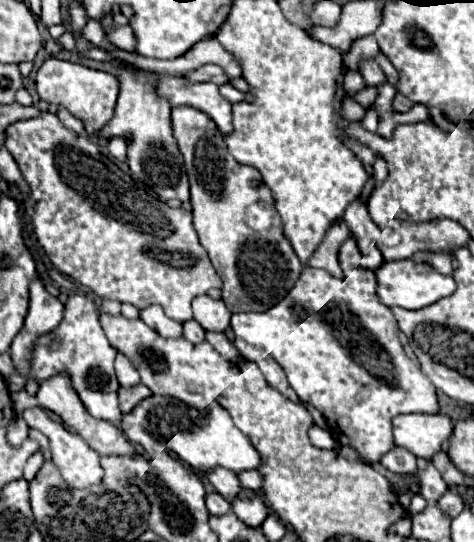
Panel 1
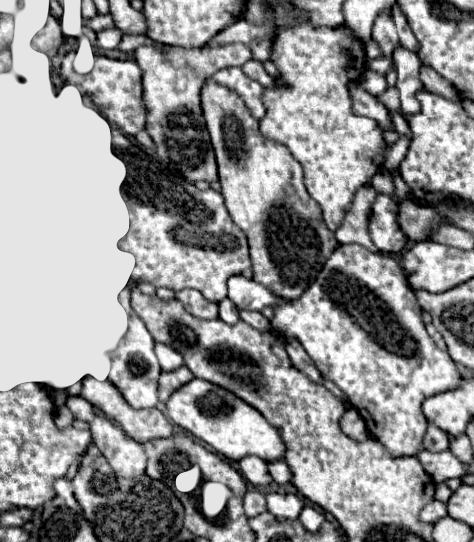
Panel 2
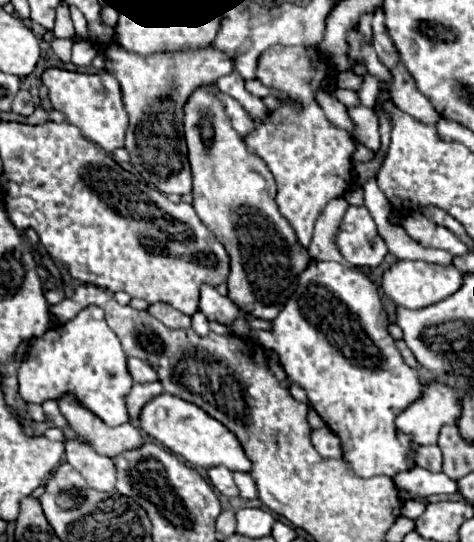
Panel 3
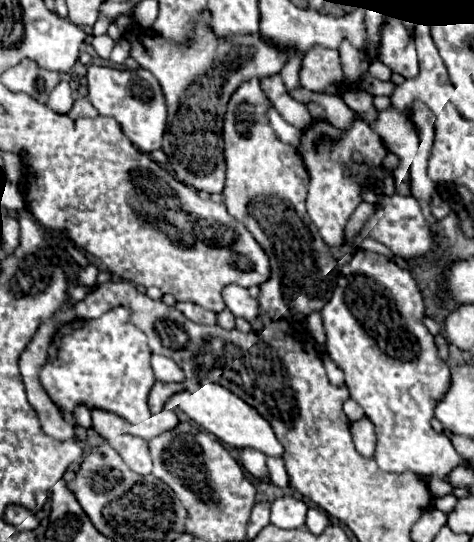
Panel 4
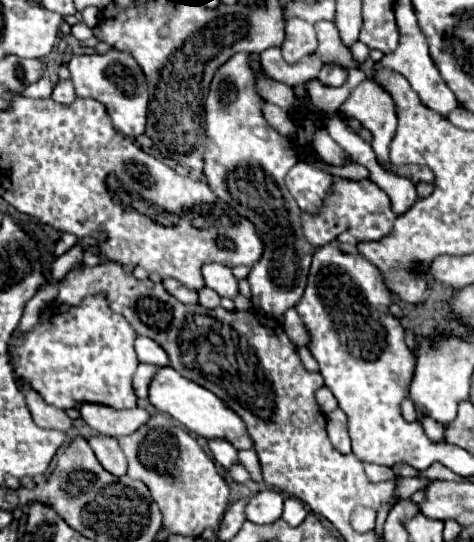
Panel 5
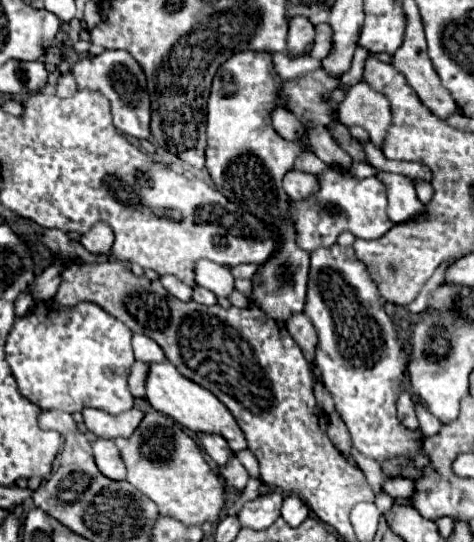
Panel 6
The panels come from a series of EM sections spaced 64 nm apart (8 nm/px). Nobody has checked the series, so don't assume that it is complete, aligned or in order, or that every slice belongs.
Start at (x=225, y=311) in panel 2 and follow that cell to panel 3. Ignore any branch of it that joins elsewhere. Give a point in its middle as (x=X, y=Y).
(x=200, y=323)

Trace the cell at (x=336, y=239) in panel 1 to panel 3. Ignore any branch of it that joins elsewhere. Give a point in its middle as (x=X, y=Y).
(x=323, y=247)

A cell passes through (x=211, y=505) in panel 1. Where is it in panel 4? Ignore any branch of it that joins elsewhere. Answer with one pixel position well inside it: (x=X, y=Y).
(x=260, y=520)

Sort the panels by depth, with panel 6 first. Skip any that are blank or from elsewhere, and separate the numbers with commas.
6, 5, 4, 3, 2, 1

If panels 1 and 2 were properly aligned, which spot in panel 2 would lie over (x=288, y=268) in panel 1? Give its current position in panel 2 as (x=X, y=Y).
(x=322, y=243)

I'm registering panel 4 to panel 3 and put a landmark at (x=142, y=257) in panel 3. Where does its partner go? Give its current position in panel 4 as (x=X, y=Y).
(x=174, y=255)

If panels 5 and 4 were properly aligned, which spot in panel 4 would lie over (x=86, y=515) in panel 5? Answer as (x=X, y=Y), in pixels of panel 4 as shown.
(x=108, y=516)

